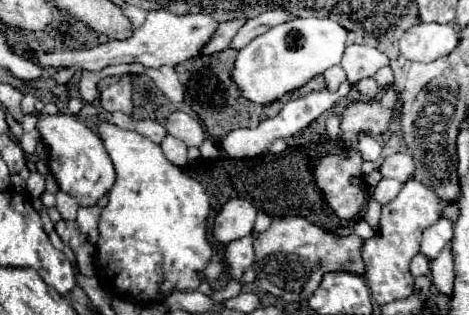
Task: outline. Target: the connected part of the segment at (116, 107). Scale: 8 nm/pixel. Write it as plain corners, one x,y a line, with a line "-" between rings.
125,75
105,91
101,91
101,105
107,111
121,111
131,115
133,103
131,103
131,83
137,79
137,75

